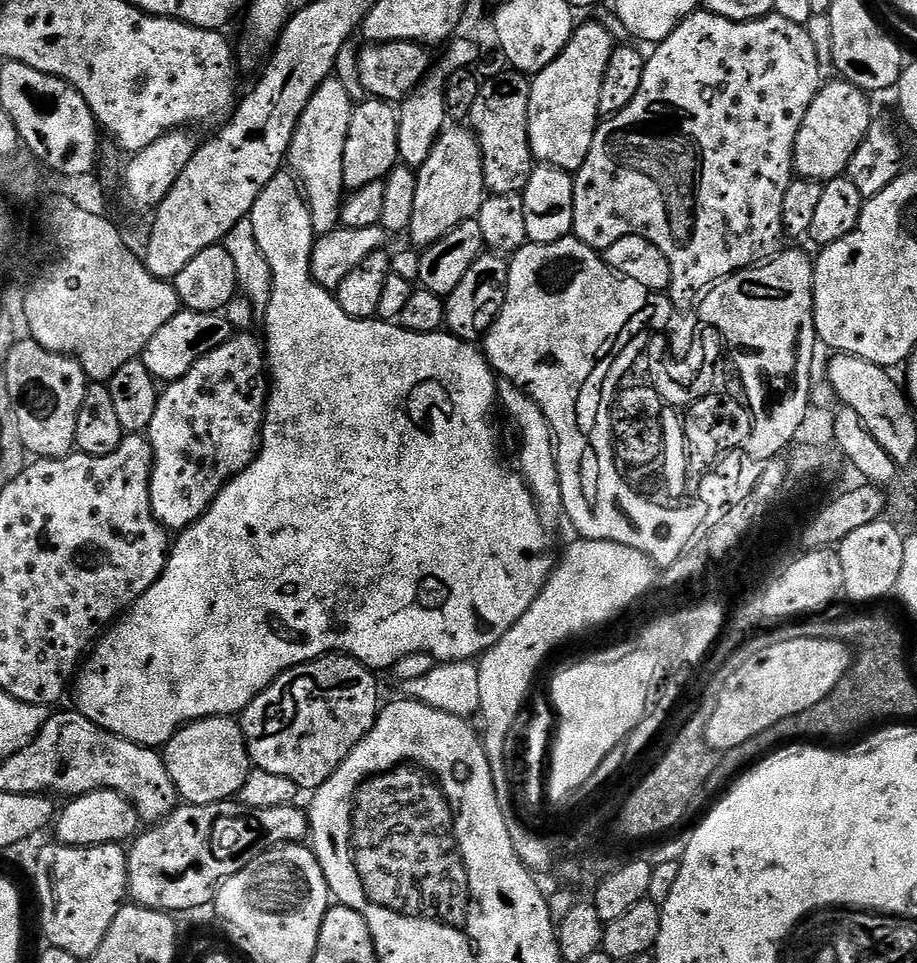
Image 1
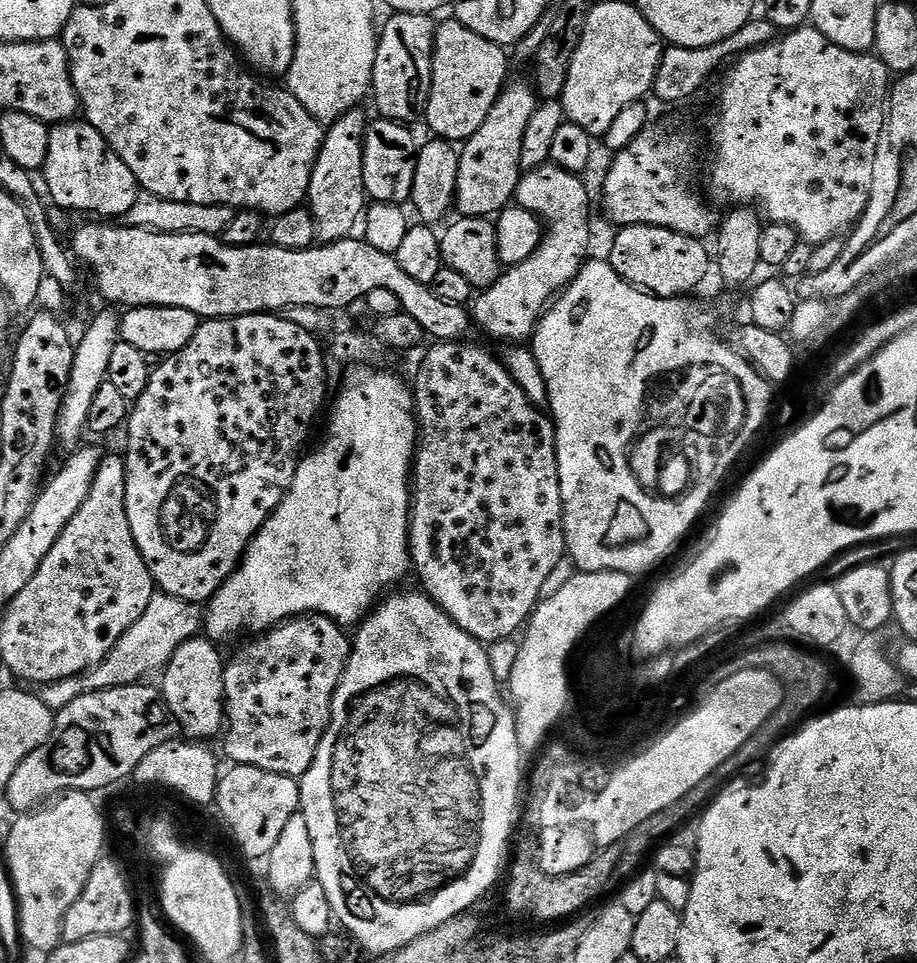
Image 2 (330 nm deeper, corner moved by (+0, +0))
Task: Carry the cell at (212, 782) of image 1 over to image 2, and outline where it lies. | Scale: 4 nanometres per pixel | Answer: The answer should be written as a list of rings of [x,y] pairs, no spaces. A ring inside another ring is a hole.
[[[195,638],[182,642],[173,652],[168,665],[162,672],[162,700],[168,705],[172,719],[178,725],[185,737],[193,742],[211,741],[211,736],[219,737],[226,724],[226,709],[224,707],[224,670],[226,656],[219,652],[217,645],[207,638]]]

